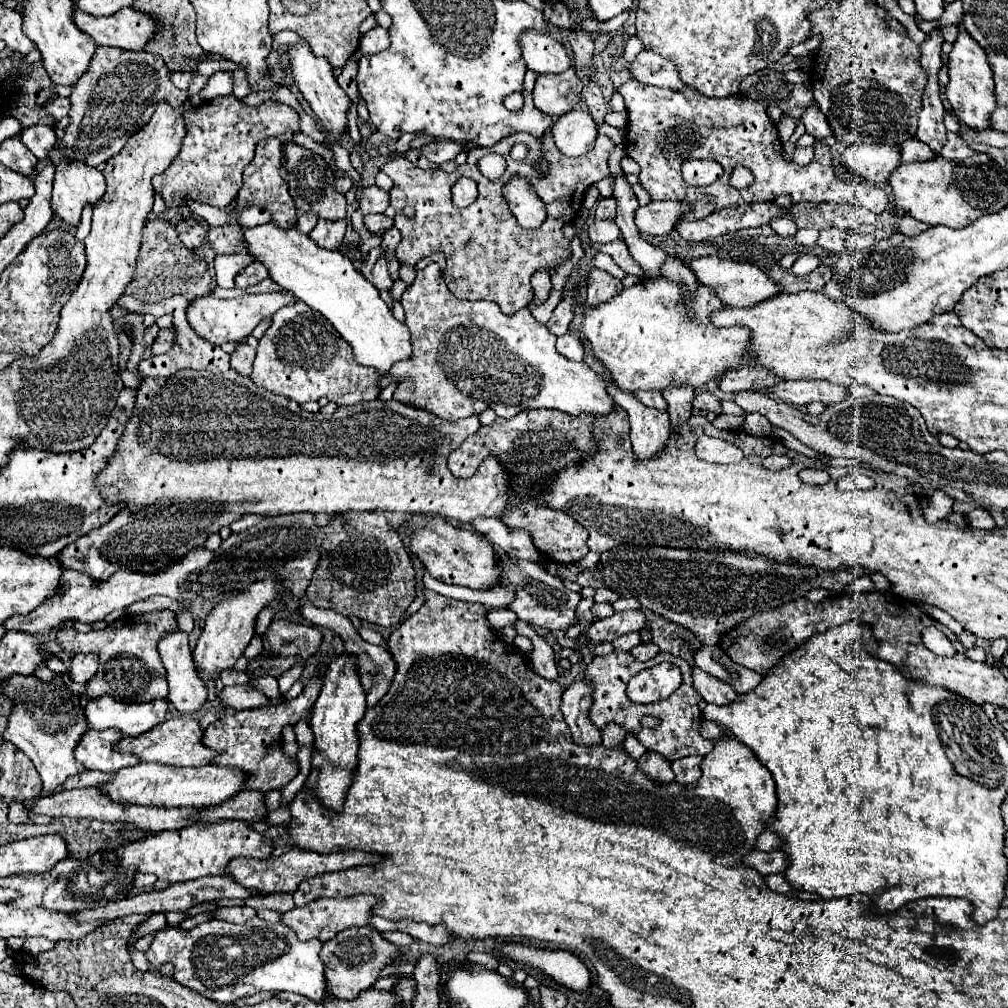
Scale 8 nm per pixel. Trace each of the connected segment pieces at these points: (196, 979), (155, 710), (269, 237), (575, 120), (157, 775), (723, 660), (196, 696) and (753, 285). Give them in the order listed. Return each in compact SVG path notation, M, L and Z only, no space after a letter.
M255 916L243 924L209 920L187 932L179 928L163 928L153 938L153 944L145 956L155 968L165 962L173 962L173 978L179 984L219 1004L229 1004L239 998L269 990L295 992L319 1002L327 996L323 978L325 966L319 958L319 952L321 940L299 942L295 932L285 924L271 924Z
M109 694L89 700L85 706L87 726L93 730L117 728L125 736L139 736L165 720L167 700L153 700L147 704L123 704Z
M271 222L245 230L245 242L249 252L269 268L269 276L281 288L321 312L335 326L351 344L359 364L373 366L379 374L387 374L395 362L411 354L407 326L391 314L389 306L381 300L379 290L353 268L347 256L319 248L299 230L281 230Z
M581 108L559 116L551 132L557 148L567 156L581 156L583 152L589 152L597 136L595 120L587 110Z
M139 762L135 766L121 768L113 780L107 784L99 784L97 788L103 788L107 796L115 802L123 804L139 804L139 806L165 806L165 808L203 808L211 804L219 804L221 800L227 800L229 796L235 796L245 778L243 772L237 772L233 768L221 768L221 766L199 766L199 768L175 768L165 764L147 764Z
M699 646L693 652L693 660L711 676L731 684L739 694L751 692L761 682L761 674L735 664L719 646Z
M181 630L167 632L159 640L159 656L167 670L169 696L167 700L179 712L195 712L207 702L207 686L195 672L191 660L189 636Z
M703 256L697 260L683 260L685 266L689 266L693 270L693 274L697 276L697 280L707 286L713 288L715 296L719 296L723 302L727 302L729 306L753 306L757 302L763 302L775 294L779 294L779 286L775 286L775 282L757 266L753 264L741 264L735 260L723 260L714 256Z

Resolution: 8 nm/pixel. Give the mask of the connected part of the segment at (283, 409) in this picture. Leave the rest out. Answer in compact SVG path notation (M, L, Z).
M233 368L225 374L209 374L205 370L179 370L173 376L167 378L143 378L141 386L137 388L137 402L135 412L131 416L131 422L127 422L127 428L123 436L119 438L119 448L111 456L111 460L105 464L105 468L97 474L95 486L99 488L99 494L103 494L103 500L107 502L125 502L125 506L101 528L87 532L67 548L63 548L61 554L57 554L57 560L63 564L63 568L79 570L89 574L95 580L107 580L115 570L139 570L139 572L155 572L161 570L167 562L181 558L191 548L199 548L205 544L205 538L213 532L219 532L219 528L229 526L243 514L261 514L261 516L279 516L279 514L293 514L293 512L327 512L327 514L343 514L351 510L391 510L391 512L425 512L425 514L439 514L453 522L471 524L475 518L501 518L503 512L507 512L507 504L511 500L511 474L499 464L497 456L487 456L477 468L477 472L463 480L455 478L447 464L445 456L449 456L455 448L459 448L471 434L475 434L481 428L479 414L447 422L439 416L413 408L407 404L401 404L397 400L371 400L371 402L359 402L353 406L338 406L332 418L321 418L321 414L309 414L301 412L301 406L293 400L287 400L283 396L275 396L273 392L265 392L265 388L259 388L249 376L239 376Z

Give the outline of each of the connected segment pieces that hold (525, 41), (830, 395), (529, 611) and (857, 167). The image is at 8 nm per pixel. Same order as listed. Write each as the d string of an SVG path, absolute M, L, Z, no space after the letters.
M535 28L519 34L519 46L527 68L537 74L557 74L571 66L565 48L545 32L535 32Z
M799 380L799 382L779 382L773 386L779 400L793 406L807 406L811 402L823 402L825 406L841 402L849 396L849 390L827 380Z
M499 556L497 568L499 568L499 586L511 588L515 592L515 598L507 608L513 610L519 620L525 620L529 624L535 624L547 630L557 630L557 628L567 630L569 626L575 624L575 608L581 596L567 590L565 584L559 578L551 576L539 562Z
M857 144L857 146L847 148L839 156L839 164L847 168L849 172L861 176L869 184L885 184L889 180L889 174L901 164L899 158L901 158L901 152L897 144Z

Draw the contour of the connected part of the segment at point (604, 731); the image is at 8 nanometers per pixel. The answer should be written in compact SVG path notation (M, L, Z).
M609 722L609 724L605 724L601 728L601 736L603 736L603 744L605 746L617 746L617 744L621 744L625 740L625 734L627 734L627 730L623 726L615 724L615 722Z

